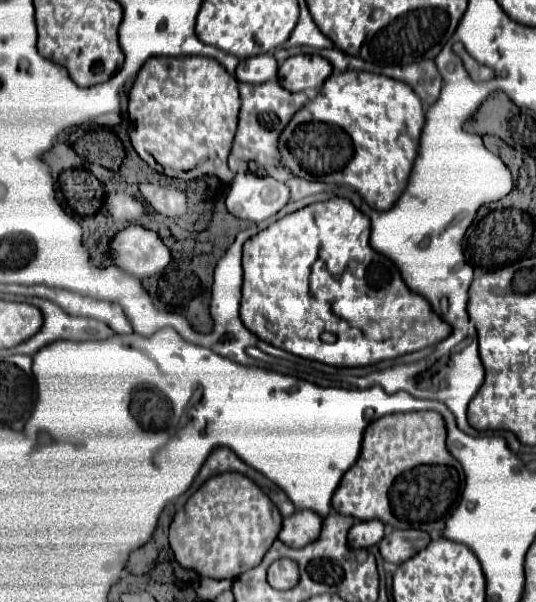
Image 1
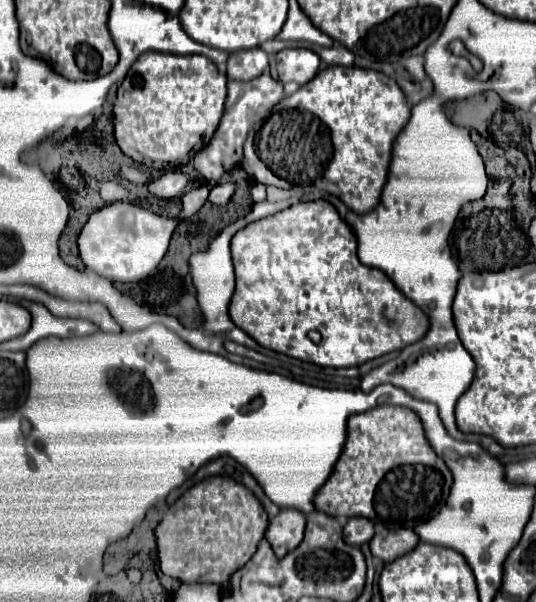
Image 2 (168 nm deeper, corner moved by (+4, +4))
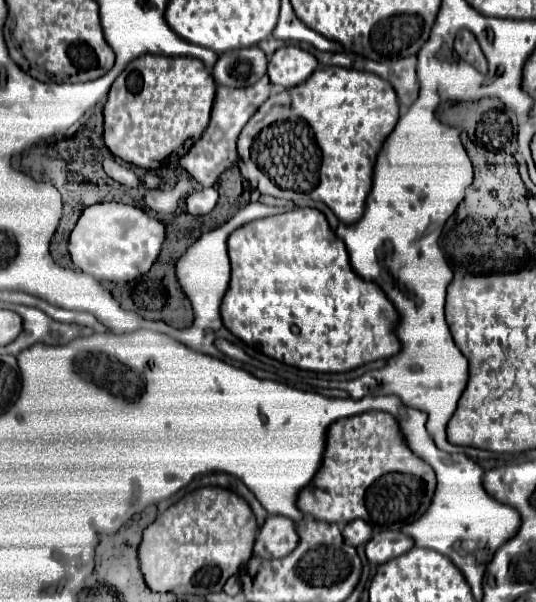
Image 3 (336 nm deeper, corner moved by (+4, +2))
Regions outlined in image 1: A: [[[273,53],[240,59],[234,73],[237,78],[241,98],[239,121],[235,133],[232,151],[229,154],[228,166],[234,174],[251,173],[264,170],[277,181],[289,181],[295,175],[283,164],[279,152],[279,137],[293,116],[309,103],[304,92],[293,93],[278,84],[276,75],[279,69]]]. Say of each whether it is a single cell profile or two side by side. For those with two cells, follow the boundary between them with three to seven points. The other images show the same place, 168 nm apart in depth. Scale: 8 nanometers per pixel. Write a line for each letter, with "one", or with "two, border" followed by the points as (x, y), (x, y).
A: two, border (275, 78), (270, 78), (258, 84), (238, 82)

